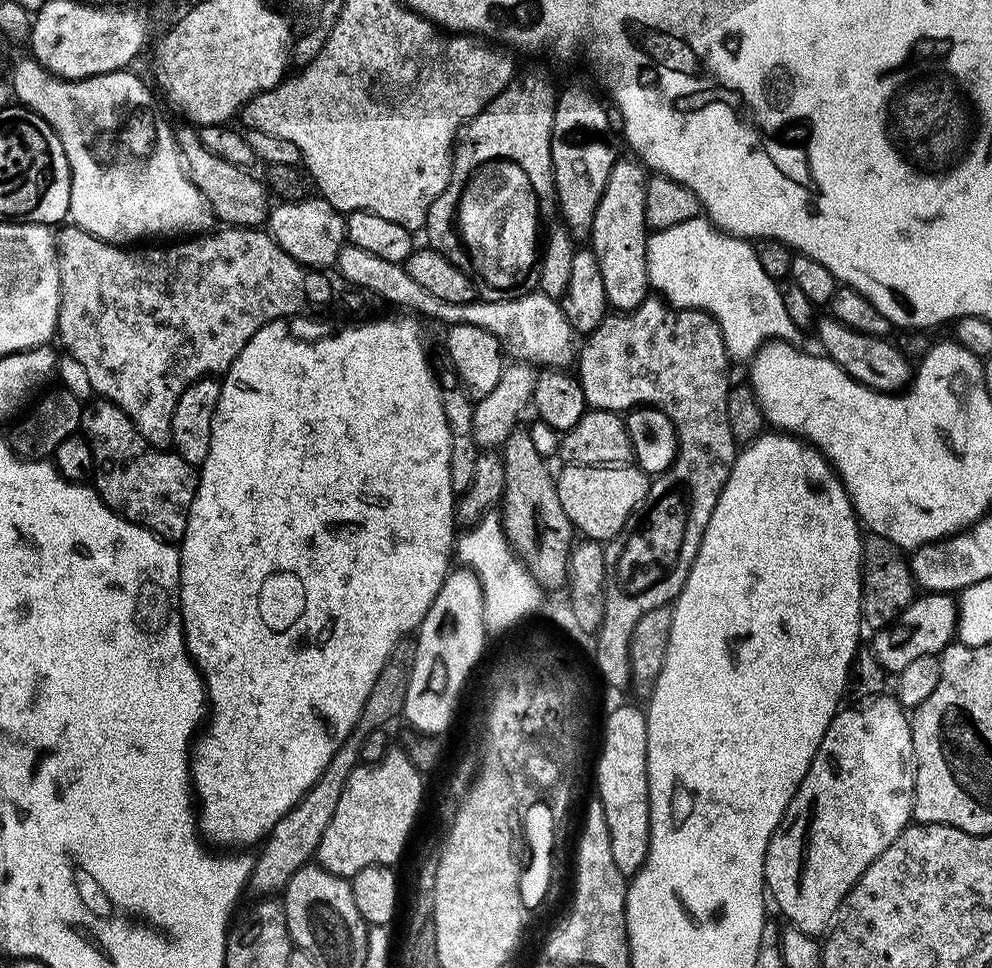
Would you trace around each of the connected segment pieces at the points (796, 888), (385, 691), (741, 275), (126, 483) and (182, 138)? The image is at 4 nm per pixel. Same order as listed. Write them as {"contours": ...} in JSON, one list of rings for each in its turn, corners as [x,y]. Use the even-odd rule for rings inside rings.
{"contours":[[[[888,694],[869,699],[861,704],[864,704],[861,708],[845,707],[837,712],[830,722],[830,726],[820,743],[820,748],[810,762],[810,770],[806,770],[806,778],[802,778],[782,822],[774,830],[774,834],[770,838],[770,846],[766,850],[764,883],[771,899],[772,896],[776,899],[781,914],[788,919],[787,923],[791,927],[814,937],[819,937],[831,925],[840,904],[846,898],[849,890],[856,885],[858,878],[862,878],[862,874],[872,865],[874,858],[878,858],[878,854],[882,854],[882,850],[886,850],[886,846],[890,846],[890,842],[894,842],[894,838],[898,838],[898,834],[902,834],[912,820],[912,795],[916,789],[916,765],[912,759],[912,726],[909,713],[901,708],[895,698]]],[[[405,638],[403,640],[398,641],[394,646],[394,650],[390,654],[390,658],[386,662],[386,666],[382,666],[382,674],[378,674],[378,678],[374,678],[374,686],[370,689],[370,694],[366,697],[366,706],[362,706],[362,714],[358,718],[358,722],[354,727],[352,727],[352,732],[346,737],[346,739],[342,742],[342,746],[338,746],[334,750],[334,758],[330,758],[330,766],[326,766],[326,770],[322,770],[322,774],[318,778],[318,782],[314,782],[314,786],[311,790],[305,794],[301,800],[299,800],[293,808],[289,812],[286,813],[283,818],[276,823],[272,827],[272,831],[268,833],[266,839],[259,845],[260,848],[260,857],[257,855],[255,857],[254,863],[252,865],[252,874],[250,877],[250,888],[253,888],[254,891],[260,892],[256,894],[280,894],[283,893],[284,887],[290,882],[290,878],[293,874],[299,870],[300,868],[305,867],[315,857],[316,851],[318,850],[318,842],[322,842],[322,834],[326,834],[326,826],[330,826],[330,818],[334,818],[334,806],[338,806],[338,798],[342,798],[342,790],[346,786],[346,778],[350,778],[350,774],[356,768],[356,765],[361,763],[360,751],[362,750],[362,746],[366,742],[366,738],[374,731],[383,729],[385,727],[384,723],[387,722],[388,719],[391,718],[392,715],[397,715],[398,710],[403,709],[404,703],[406,702],[406,690],[408,689],[408,679],[410,678],[410,674],[414,670],[414,662],[416,661],[416,641],[412,638]]],[[[703,215],[669,228],[655,229],[649,235],[646,246],[646,270],[649,285],[673,308],[696,308],[699,312],[709,312],[716,319],[722,330],[722,342],[728,351],[729,361],[751,361],[756,351],[769,340],[792,342],[797,339],[798,330],[782,306],[780,285],[770,278],[770,274],[766,274],[766,270],[762,270],[755,247],[739,236],[722,231]]],[[[103,398],[89,399],[81,407],[79,431],[92,451],[94,487],[103,504],[122,518],[150,530],[162,540],[169,542],[183,540],[198,483],[197,469],[190,462],[183,460],[175,450],[155,448],[153,444],[146,442],[146,438],[142,438],[142,434],[136,429],[135,422],[120,406]]],[[[192,126],[177,127],[174,135],[176,147],[180,149],[180,155],[188,177],[198,186],[198,190],[206,198],[206,202],[214,213],[217,221],[225,220],[228,226],[260,226],[267,221],[270,211],[270,192],[263,188],[251,175],[247,168],[224,161],[218,154],[200,144],[197,129]]]]}

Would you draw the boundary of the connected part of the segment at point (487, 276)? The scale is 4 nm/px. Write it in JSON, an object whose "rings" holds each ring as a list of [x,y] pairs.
{"rings":[[[504,154],[490,156],[490,158],[486,158],[484,162],[474,164],[474,166],[468,170],[468,174],[466,174],[466,170],[452,170],[452,173],[450,174],[451,184],[454,184],[454,180],[458,180],[458,194],[456,194],[454,204],[452,204],[452,230],[454,230],[456,242],[454,242],[454,248],[446,253],[445,257],[450,258],[450,262],[454,262],[458,266],[458,270],[462,270],[463,272],[470,270],[470,274],[474,274],[472,281],[474,282],[479,299],[481,300],[509,300],[510,298],[521,296],[527,292],[537,291],[540,283],[542,254],[546,254],[546,242],[550,238],[550,230],[553,225],[548,221],[547,214],[540,209],[540,196],[536,193],[535,186],[532,185],[531,174],[516,160],[519,159],[509,158]]]}

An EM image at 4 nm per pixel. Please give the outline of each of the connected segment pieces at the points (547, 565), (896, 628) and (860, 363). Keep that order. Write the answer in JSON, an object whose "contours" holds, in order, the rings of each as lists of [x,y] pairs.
{"contours":[[[[527,430],[512,431],[502,446],[502,455],[505,464],[502,523],[512,551],[524,561],[525,568],[532,573],[541,589],[563,589],[568,577],[568,553],[571,552],[574,543],[574,529],[570,518],[566,518],[566,510],[562,510],[562,502],[558,502],[558,490],[553,473],[548,473],[548,468],[544,465],[547,464],[545,457],[540,456],[538,450],[534,450],[534,442],[530,440]]],[[[928,592],[917,595],[916,599],[910,602],[910,606],[906,606],[906,610],[902,610],[902,614],[898,614],[898,618],[893,624],[887,624],[875,633],[876,641],[871,641],[870,647],[875,652],[885,673],[899,674],[917,658],[940,656],[943,648],[951,640],[957,639],[957,615],[958,600],[955,595],[947,592]]],[[[831,314],[825,315],[825,320],[815,325],[814,333],[820,339],[823,355],[833,360],[850,378],[854,378],[865,389],[872,392],[899,393],[909,387],[914,376],[914,364],[911,364],[894,345],[891,339],[883,336],[867,336],[858,334],[858,330],[850,330],[842,322],[838,322]]]]}

